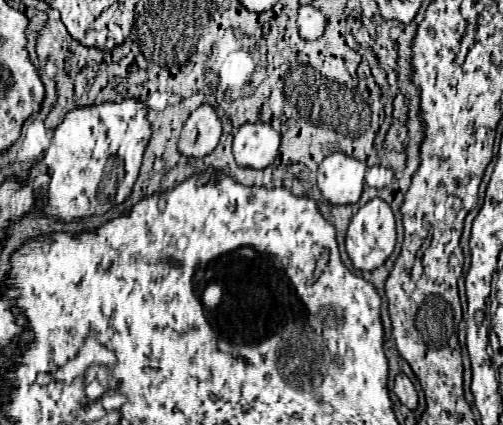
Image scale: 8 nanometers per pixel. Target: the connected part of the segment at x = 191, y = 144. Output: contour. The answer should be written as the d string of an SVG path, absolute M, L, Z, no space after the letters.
M203 104L185 122L179 138L179 152L187 158L203 158L217 148L219 138L221 120L209 104Z

